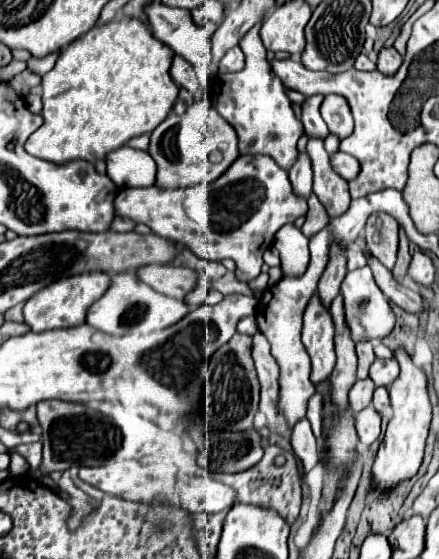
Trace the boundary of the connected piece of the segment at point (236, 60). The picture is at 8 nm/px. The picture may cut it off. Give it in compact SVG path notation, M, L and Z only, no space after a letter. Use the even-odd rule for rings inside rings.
M232 47L230 51L226 51L226 55L220 59L220 73L240 71L242 67L244 67L244 55L238 47Z

